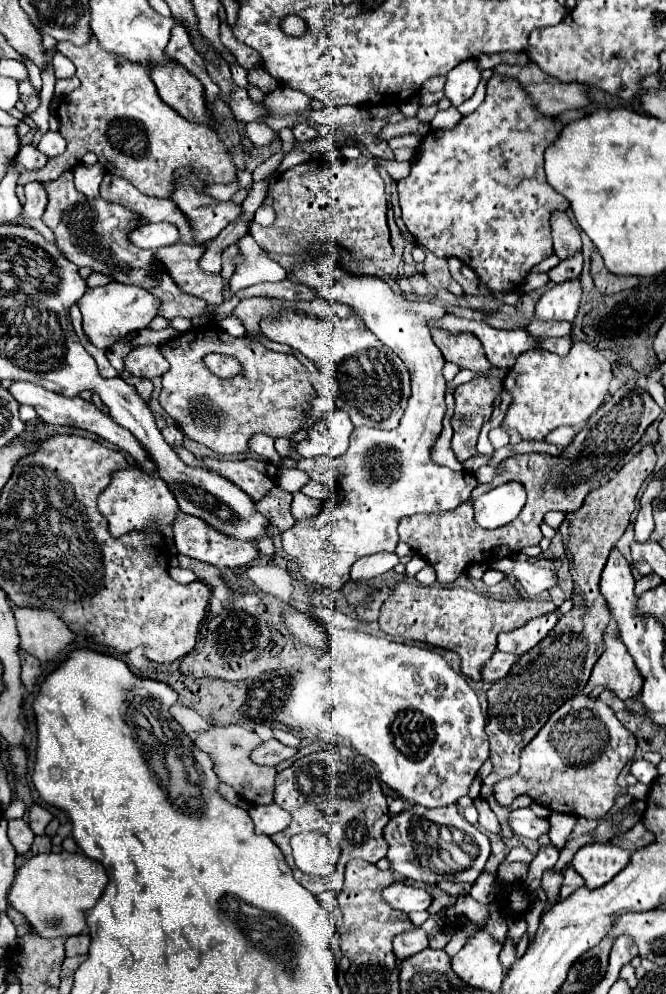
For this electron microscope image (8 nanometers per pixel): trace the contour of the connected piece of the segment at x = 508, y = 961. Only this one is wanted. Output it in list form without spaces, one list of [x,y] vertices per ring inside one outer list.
[[[507,938],[507,942],[503,944],[501,948],[501,954],[499,954],[499,962],[503,964],[503,972],[507,974],[511,964],[515,964],[515,944],[511,942],[511,938]]]

